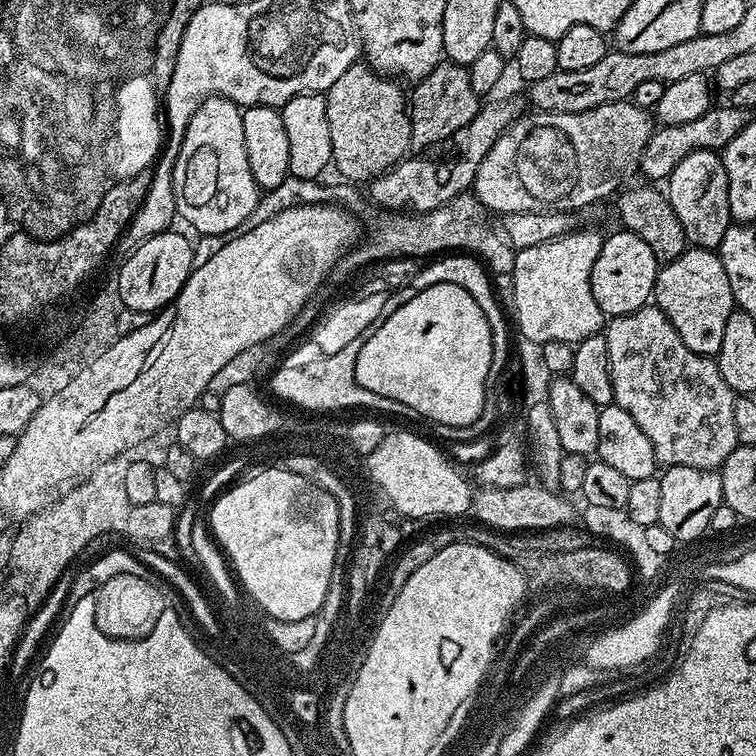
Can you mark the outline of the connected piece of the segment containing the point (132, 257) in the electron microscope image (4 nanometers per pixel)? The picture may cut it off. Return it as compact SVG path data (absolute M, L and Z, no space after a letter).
M172 231L159 232L123 257L124 265L121 266L120 273L115 273L114 279L121 292L121 302L125 309L148 312L147 314L159 313L175 301L176 295L188 281L194 267L192 244L182 233Z

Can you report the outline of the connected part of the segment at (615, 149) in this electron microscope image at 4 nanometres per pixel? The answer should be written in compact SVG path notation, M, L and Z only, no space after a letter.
M631 100L603 103L602 106L578 112L538 110L528 116L521 115L499 136L479 164L472 187L473 195L478 197L485 209L502 216L554 210L579 211L617 193L626 182L624 180L637 171L642 150L653 131L653 115Z

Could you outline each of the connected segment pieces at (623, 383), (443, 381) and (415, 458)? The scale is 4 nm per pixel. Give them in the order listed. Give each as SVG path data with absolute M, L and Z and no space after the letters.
M652 302L630 314L611 317L602 334L610 346L614 403L650 438L657 465L719 469L738 447L734 426L737 393L726 386L715 359L690 350L670 326L670 318Z
M435 284L421 292L413 292L407 297L409 300L405 304L400 304L396 309L389 311L387 315L374 328L371 329L365 345L357 356L356 362L356 382L366 386L367 391L374 391L376 395L383 398L397 400L400 403L412 404L412 408L420 408L420 412L428 412L428 416L436 416L436 420L448 420L448 424L464 424L464 420L472 420L476 412L480 412L480 388L487 388L487 384L480 384L480 380L487 380L490 374L491 362L494 359L492 353L492 340L494 334L490 330L490 322L486 322L486 314L482 314L482 309L478 307L478 302L462 286L453 284Z
M399 430L400 432L389 431L383 438L382 442L378 442L378 450L373 452L366 457L366 464L368 464L368 472L372 475L372 480L381 488L382 491L388 495L387 503L397 508L404 518L410 518L413 516L414 519L420 520L423 516L460 516L463 512L467 513L472 506L472 497L474 495L474 488L471 483L467 484L466 481L460 477L460 472L439 452L437 445L433 441L424 439L423 436L417 436L414 432L409 432L407 430Z

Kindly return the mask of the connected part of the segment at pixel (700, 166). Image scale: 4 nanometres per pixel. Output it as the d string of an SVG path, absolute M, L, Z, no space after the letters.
M705 148L686 154L668 175L666 195L670 206L674 206L674 214L678 214L678 222L682 222L685 241L694 248L716 250L727 228L734 222L730 214L730 190L723 155Z

